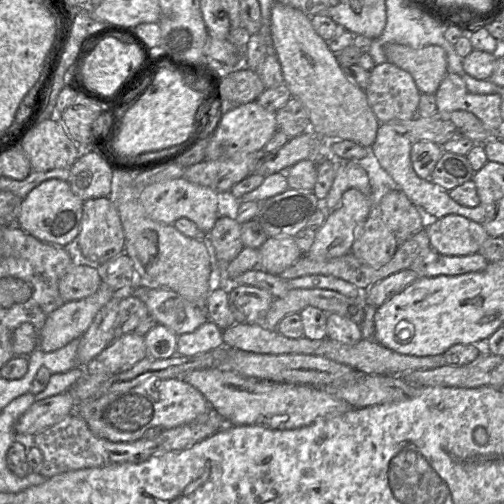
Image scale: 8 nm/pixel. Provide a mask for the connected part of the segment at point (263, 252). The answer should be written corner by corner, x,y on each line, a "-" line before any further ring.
268,237
259,248
259,268
273,275
280,275
303,254
294,237

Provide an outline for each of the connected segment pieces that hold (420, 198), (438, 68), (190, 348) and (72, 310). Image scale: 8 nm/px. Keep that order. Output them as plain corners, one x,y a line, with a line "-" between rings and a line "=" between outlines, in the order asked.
380,123
376,139
370,148
371,156
375,157
379,165
391,176
409,200
419,208
427,219
439,219
446,215
456,214
476,223
482,224
487,214
487,205
466,207
455,202
448,191
431,182
430,179
420,178
414,171
410,158
413,140
405,133
403,127
397,123
=
389,43
384,47
387,62
410,73
420,91
435,94
448,73
447,54
438,45
414,49
407,45
=
207,320
192,333
177,337
177,354
194,356
224,346
222,330
211,320
=
101,283
98,290
88,297
64,302
46,318
38,333
38,347
44,352
53,352
80,338
113,295
114,291

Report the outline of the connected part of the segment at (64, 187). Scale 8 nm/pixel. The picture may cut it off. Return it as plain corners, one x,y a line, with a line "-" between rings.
52,178
41,182
22,200
16,225
36,239
65,248
74,248
80,230
84,201
74,192
68,181

